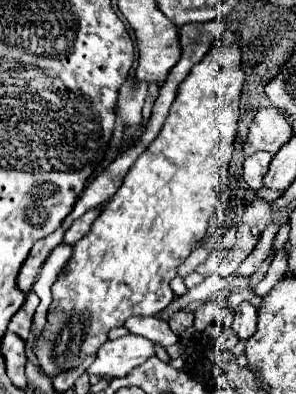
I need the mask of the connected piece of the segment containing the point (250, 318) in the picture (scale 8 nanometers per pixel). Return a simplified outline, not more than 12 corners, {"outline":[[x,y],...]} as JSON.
{"outline":[[250,303],[236,307],[232,329],[240,341],[256,331],[256,307]]}

